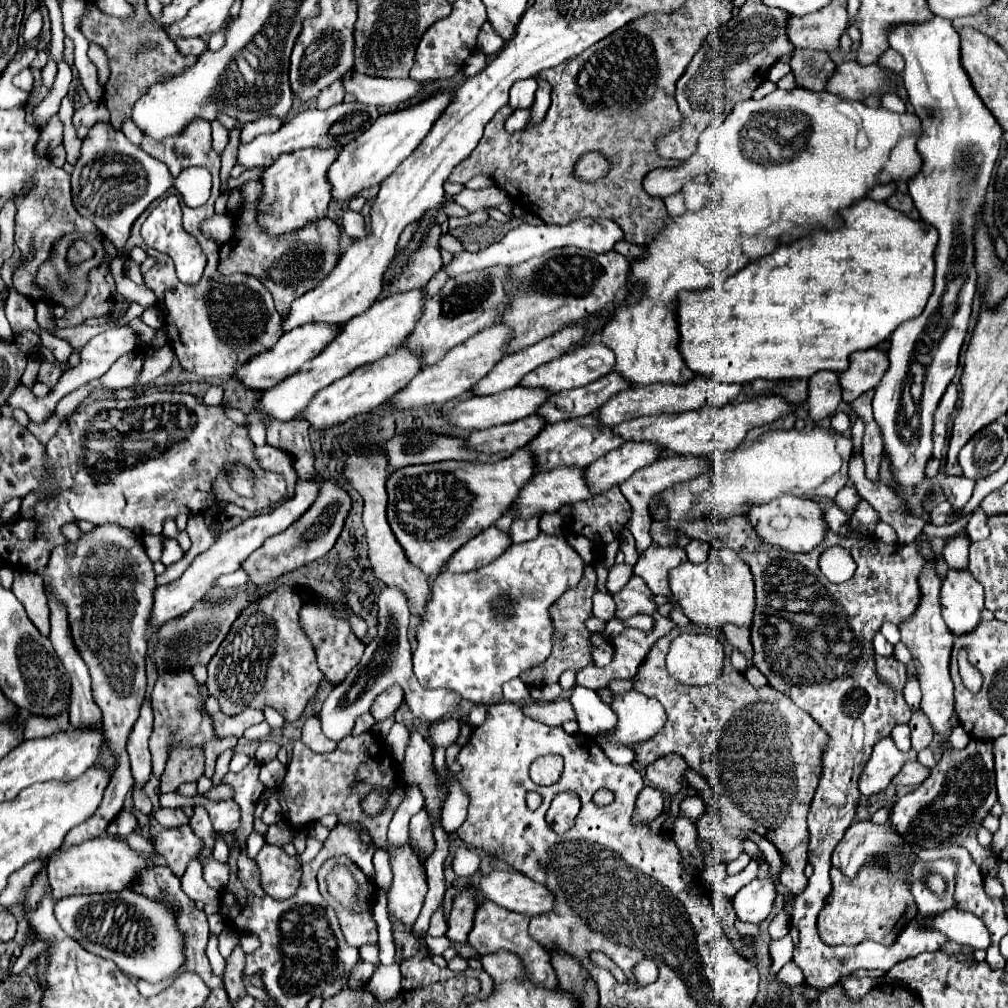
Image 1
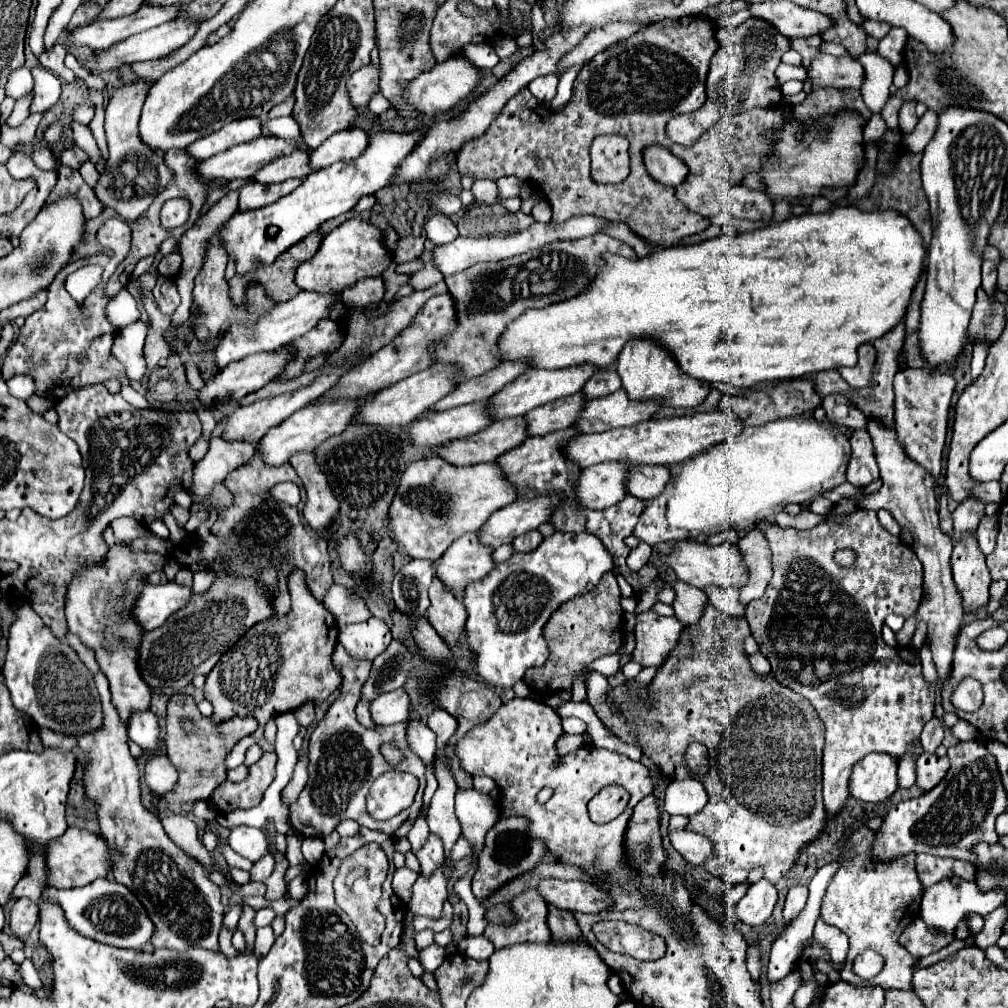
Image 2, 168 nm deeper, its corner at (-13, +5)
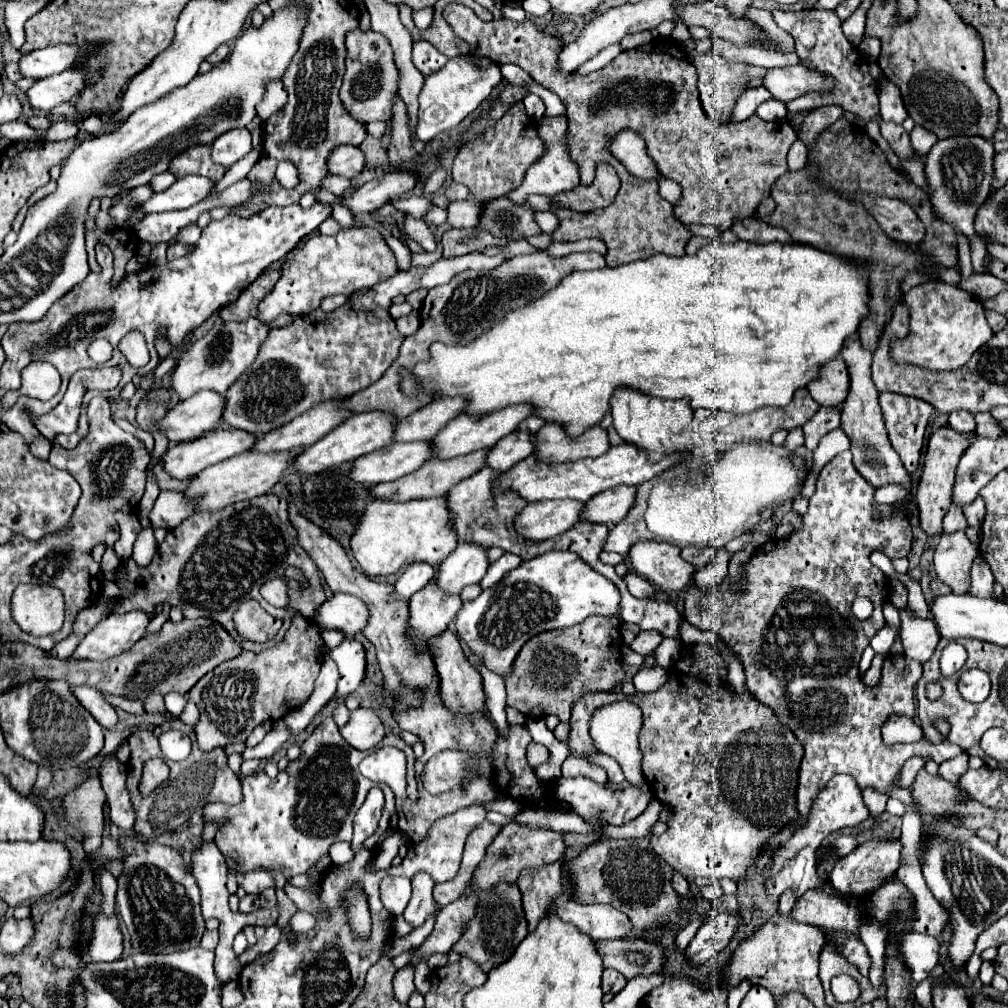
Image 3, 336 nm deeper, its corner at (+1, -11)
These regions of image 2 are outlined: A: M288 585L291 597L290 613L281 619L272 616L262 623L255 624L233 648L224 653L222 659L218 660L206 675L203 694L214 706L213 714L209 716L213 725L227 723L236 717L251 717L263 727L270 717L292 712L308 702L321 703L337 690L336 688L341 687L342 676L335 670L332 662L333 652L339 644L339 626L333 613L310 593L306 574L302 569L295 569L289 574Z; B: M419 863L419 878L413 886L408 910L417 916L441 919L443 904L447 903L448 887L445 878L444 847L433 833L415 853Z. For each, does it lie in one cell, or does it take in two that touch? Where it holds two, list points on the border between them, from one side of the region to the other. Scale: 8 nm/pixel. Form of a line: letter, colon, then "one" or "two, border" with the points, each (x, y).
A: one
B: two, border (444, 865), (432, 874), (427, 876), (419, 875)

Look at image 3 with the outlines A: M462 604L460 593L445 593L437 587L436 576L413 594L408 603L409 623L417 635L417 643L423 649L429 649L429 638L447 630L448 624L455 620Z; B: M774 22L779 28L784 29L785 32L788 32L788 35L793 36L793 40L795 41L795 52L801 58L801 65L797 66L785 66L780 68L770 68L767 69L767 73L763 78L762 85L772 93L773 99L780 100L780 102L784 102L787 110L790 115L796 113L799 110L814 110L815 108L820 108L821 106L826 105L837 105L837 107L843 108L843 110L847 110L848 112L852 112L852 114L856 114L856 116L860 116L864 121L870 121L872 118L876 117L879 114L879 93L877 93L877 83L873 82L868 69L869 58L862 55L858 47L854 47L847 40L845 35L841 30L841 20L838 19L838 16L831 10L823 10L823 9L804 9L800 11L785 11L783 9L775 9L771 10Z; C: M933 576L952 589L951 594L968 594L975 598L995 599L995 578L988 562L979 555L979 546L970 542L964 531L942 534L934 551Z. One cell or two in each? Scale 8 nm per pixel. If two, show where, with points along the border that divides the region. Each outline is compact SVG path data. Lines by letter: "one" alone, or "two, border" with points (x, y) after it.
A: one
B: two, border (801, 65), (827, 74), (833, 80), (833, 86), (823, 92), (805, 92), (785, 103)
C: two, border (978, 554), (972, 561), (970, 583), (968, 585), (969, 592)

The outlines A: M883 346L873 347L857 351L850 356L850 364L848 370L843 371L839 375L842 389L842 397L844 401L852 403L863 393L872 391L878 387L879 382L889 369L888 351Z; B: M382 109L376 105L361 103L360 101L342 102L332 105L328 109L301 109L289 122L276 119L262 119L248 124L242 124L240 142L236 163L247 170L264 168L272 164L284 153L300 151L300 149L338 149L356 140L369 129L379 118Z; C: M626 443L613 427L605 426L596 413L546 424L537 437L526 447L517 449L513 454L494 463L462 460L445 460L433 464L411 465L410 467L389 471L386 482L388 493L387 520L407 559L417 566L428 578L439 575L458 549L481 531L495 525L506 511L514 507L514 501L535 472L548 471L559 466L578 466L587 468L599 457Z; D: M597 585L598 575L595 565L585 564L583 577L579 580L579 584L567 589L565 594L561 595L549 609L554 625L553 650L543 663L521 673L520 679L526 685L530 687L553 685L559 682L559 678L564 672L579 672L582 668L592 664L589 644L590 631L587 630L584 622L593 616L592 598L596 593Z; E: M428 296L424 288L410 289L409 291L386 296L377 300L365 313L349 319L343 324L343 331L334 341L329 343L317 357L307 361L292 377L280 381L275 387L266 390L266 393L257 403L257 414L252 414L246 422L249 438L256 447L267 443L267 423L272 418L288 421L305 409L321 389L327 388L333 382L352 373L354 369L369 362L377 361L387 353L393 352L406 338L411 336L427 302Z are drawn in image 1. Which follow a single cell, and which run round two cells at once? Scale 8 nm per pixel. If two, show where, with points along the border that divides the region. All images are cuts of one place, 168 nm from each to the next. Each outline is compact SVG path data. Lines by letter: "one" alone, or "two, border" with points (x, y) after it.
A: one
B: two, border (282, 122), (276, 131), (259, 134), (248, 142), (241, 144)
C: two, border (525, 447), (534, 454), (536, 471)
D: one
E: one

